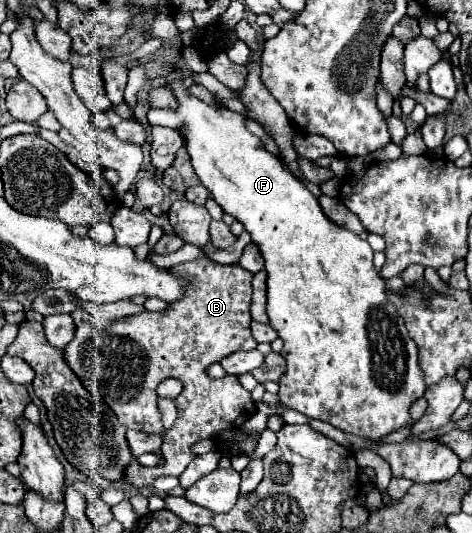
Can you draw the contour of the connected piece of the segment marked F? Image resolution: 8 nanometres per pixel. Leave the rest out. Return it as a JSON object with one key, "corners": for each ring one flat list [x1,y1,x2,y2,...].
{"corners":[[173,62,171,66,173,72,163,76,163,80,175,94,177,108,149,108,147,120,151,126,167,126,181,134,199,182,209,190,211,198,225,214,231,214,243,224,251,242,259,248,267,272,269,324,285,342,281,356,287,360,287,370,285,376,279,378,277,394,281,408,257,402,255,416,241,428,263,432,267,428,267,418,285,410,297,410,307,418,329,422,343,432,371,440,381,440,393,430,409,424,409,406,425,392,423,372,417,362,417,346,407,334,403,318,387,300,387,286,373,266,371,246,361,236,343,230,325,218,317,198,303,182,247,130,243,114,199,100,183,86,183,70,179,64]]}

